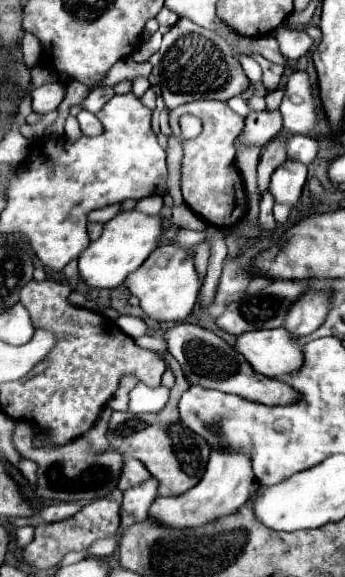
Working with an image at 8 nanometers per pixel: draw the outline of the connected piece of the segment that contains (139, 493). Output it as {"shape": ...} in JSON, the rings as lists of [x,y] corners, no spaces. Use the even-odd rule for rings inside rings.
{"shape":[[[154,477],[130,487],[124,491],[122,499],[122,509],[120,509],[120,527],[118,527],[118,537],[134,523],[146,521],[146,511],[152,505],[154,497],[158,495],[158,481]]]}

